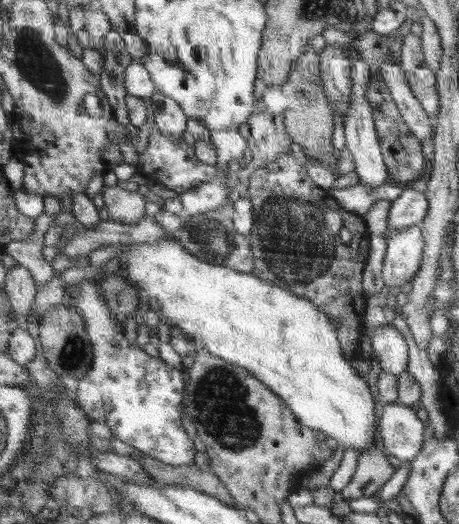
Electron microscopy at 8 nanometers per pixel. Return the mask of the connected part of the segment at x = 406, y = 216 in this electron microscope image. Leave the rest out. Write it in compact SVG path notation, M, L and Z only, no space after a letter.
M409 188L404 189L398 199L391 201L387 233L421 224L427 209L428 200L425 193Z

